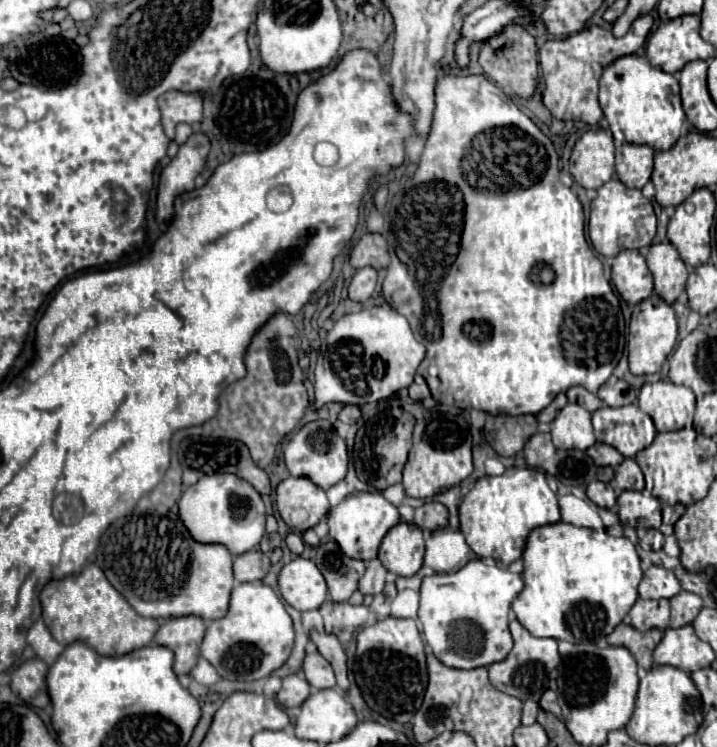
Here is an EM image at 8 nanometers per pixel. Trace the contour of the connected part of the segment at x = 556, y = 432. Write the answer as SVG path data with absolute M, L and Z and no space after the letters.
M568 403L558 413L558 417L550 425L550 433L558 449L584 451L596 443L592 423L590 423L590 413L576 403Z

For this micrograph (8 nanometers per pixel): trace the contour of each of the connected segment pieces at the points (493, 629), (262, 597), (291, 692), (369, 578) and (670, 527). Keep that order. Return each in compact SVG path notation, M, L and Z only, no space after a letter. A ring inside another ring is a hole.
M491 558L468 561L456 573L426 577L420 587L418 619L424 627L424 639L432 647L432 653L444 665L454 669L476 669L504 661L512 649L508 613L512 601L522 589L522 573L512 573L510 565L503 566ZM476 629L480 633L474 633Z
M262 581L240 583L232 591L230 609L224 619L212 621L200 655L210 661L220 677L230 681L256 681L282 667L294 645L294 627L288 611L272 587Z
M288 675L282 681L282 689L278 691L278 703L286 709L300 707L310 697L310 683L304 679L304 675Z
M372 559L372 561L368 561L368 565L366 565L366 573L364 573L364 577L360 579L360 591L364 593L364 595L378 595L378 593L382 593L382 589L384 589L384 583L386 583L386 569L384 569L384 565L380 563L380 559Z
M666 505L662 509L662 525L660 525L660 531L664 535L672 535L674 533L674 523L682 517L684 513L684 505Z

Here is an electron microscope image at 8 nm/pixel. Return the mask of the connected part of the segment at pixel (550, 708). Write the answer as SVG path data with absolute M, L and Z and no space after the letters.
M550 689L544 691L544 695L542 695L542 699L540 699L540 707L542 707L544 711L548 711L548 713L560 717L560 707L558 707L556 693L554 693L554 691L550 691Z

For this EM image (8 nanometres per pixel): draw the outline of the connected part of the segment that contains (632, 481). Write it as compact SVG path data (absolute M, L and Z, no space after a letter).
M624 459L618 467L616 467L616 483L618 487L624 489L634 489L634 491L642 491L644 489L644 475L642 469L638 467L638 463L634 459Z

